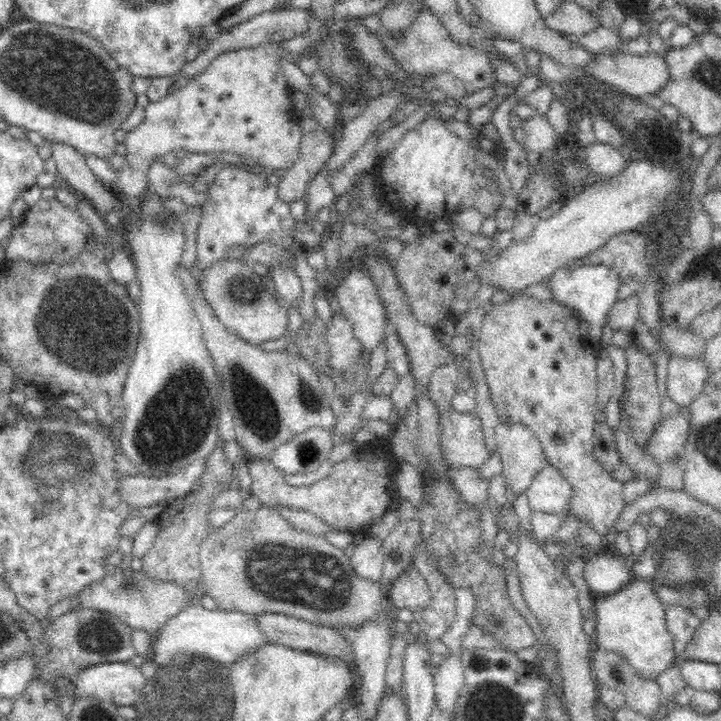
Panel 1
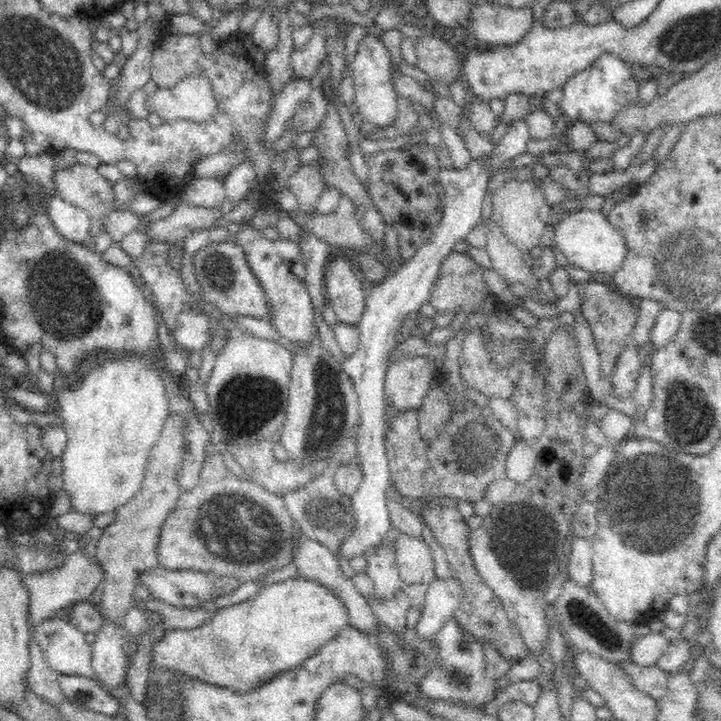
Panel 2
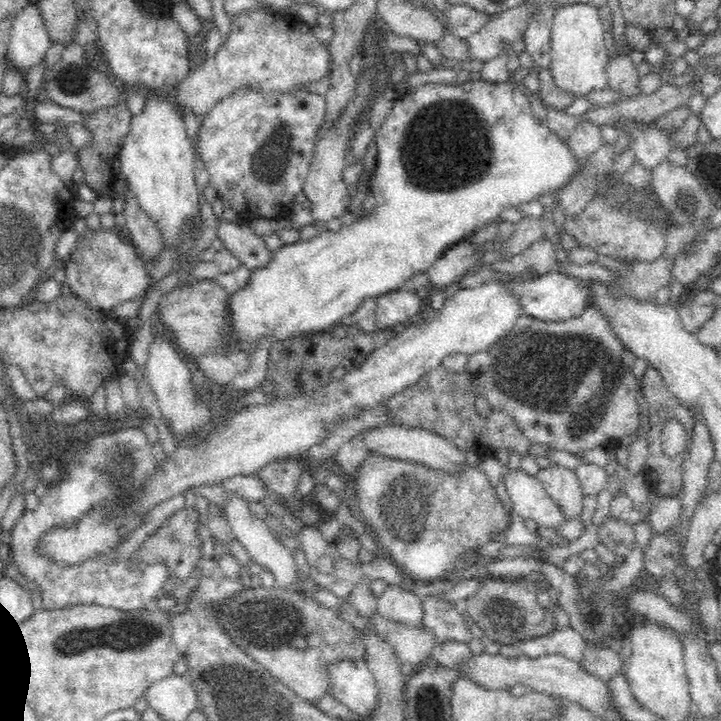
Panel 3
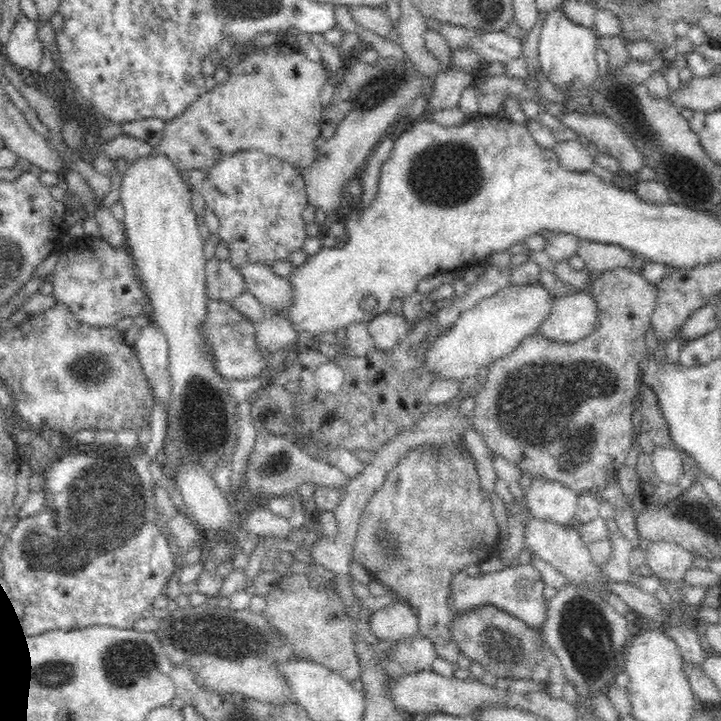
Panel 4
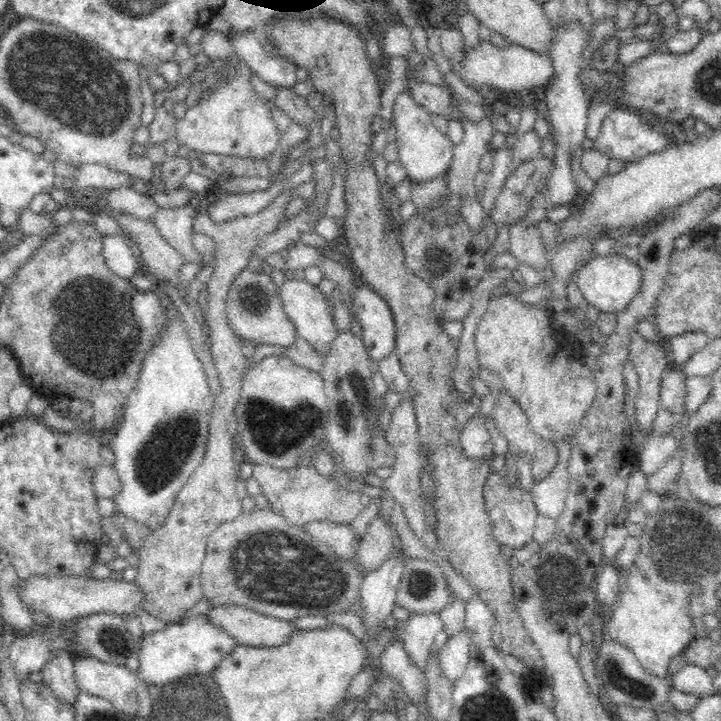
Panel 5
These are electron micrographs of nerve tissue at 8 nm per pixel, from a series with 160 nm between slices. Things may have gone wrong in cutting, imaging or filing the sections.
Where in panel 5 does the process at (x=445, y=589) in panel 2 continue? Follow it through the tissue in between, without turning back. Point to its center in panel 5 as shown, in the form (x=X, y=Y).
(x=455, y=655)

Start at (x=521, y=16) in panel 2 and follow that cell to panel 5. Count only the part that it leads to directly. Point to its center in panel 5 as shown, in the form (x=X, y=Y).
(x=514, y=69)

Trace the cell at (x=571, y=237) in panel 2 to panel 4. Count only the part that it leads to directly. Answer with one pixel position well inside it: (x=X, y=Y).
(x=572, y=317)

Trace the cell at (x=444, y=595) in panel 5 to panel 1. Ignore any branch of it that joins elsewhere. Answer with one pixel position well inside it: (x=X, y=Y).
(x=410, y=591)

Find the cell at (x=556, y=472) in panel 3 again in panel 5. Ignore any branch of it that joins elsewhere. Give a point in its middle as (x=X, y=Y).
(x=512, y=423)

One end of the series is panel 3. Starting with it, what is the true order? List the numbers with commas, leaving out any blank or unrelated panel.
3, 4, 1, 5, 2

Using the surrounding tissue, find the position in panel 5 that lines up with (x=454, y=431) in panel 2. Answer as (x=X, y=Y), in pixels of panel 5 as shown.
(x=491, y=473)

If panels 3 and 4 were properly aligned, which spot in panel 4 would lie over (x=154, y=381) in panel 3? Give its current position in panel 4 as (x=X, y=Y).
(x=147, y=402)

